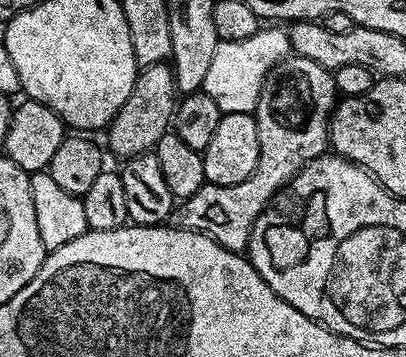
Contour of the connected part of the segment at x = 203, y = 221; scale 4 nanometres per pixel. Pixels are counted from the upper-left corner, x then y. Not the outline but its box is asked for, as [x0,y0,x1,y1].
[179,54,339,253]

